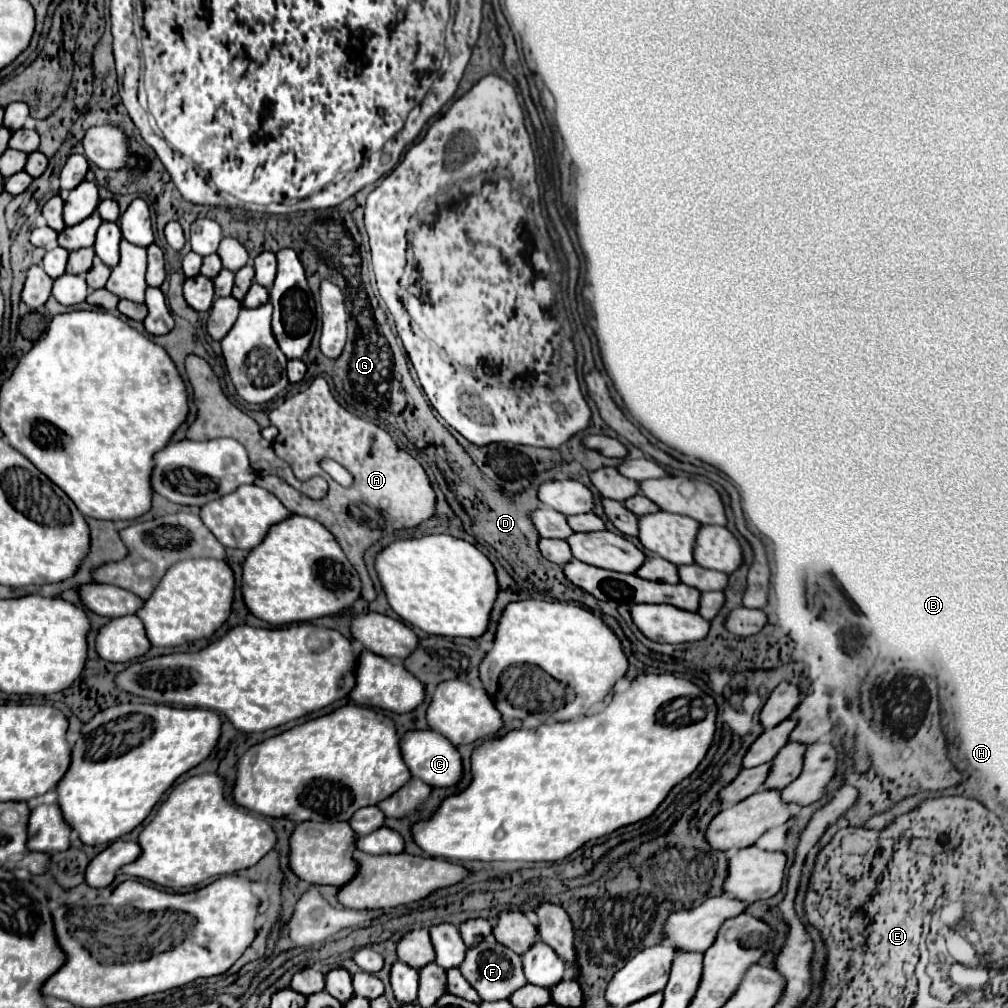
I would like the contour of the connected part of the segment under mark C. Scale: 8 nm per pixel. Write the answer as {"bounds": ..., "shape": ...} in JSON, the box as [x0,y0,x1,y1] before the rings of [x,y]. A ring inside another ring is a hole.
{"bounds":[402,729,464,789],"shape":[[[432,729],[408,731],[402,739],[402,755],[404,755],[404,761],[406,761],[412,777],[424,779],[424,783],[428,783],[430,787],[448,789],[448,787],[458,785],[464,777],[464,767],[462,767],[458,749],[438,731],[432,731]]]}

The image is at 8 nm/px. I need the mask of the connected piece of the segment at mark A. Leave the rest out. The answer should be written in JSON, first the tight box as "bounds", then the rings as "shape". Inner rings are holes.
{"bounds":[256,377,436,581],"shape":[[[324,377],[314,379],[308,389],[278,405],[270,413],[270,421],[280,429],[280,435],[274,439],[276,455],[288,461],[288,465],[318,469],[310,475],[324,477],[330,491],[324,499],[314,501],[278,477],[258,477],[256,485],[274,493],[294,515],[312,517],[326,525],[336,535],[362,581],[372,581],[364,563],[364,553],[370,545],[400,529],[416,527],[436,513],[436,493],[424,467],[410,453],[400,451],[386,429],[360,419],[342,407]],[[322,457],[330,457],[346,467],[354,477],[352,485],[342,487],[330,479],[330,475],[318,465]]]}

